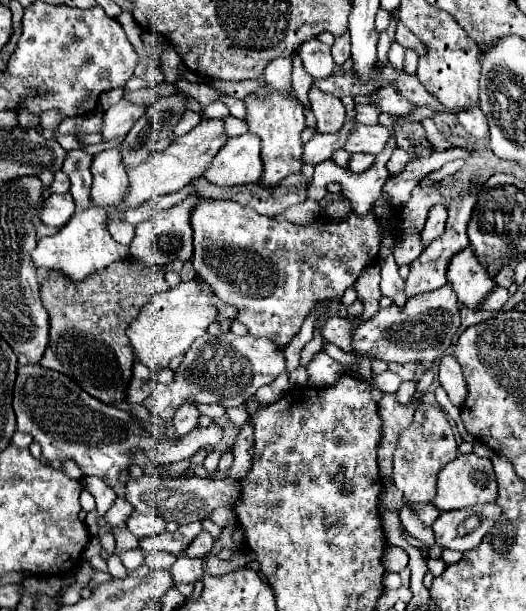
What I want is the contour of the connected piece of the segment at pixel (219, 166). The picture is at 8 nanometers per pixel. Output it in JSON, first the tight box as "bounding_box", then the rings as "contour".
{"bounding_box":[203,134,261,186],"contour":[[[243,134],[225,142],[203,176],[217,186],[237,186],[257,182],[261,172],[261,142],[253,134]]]}

